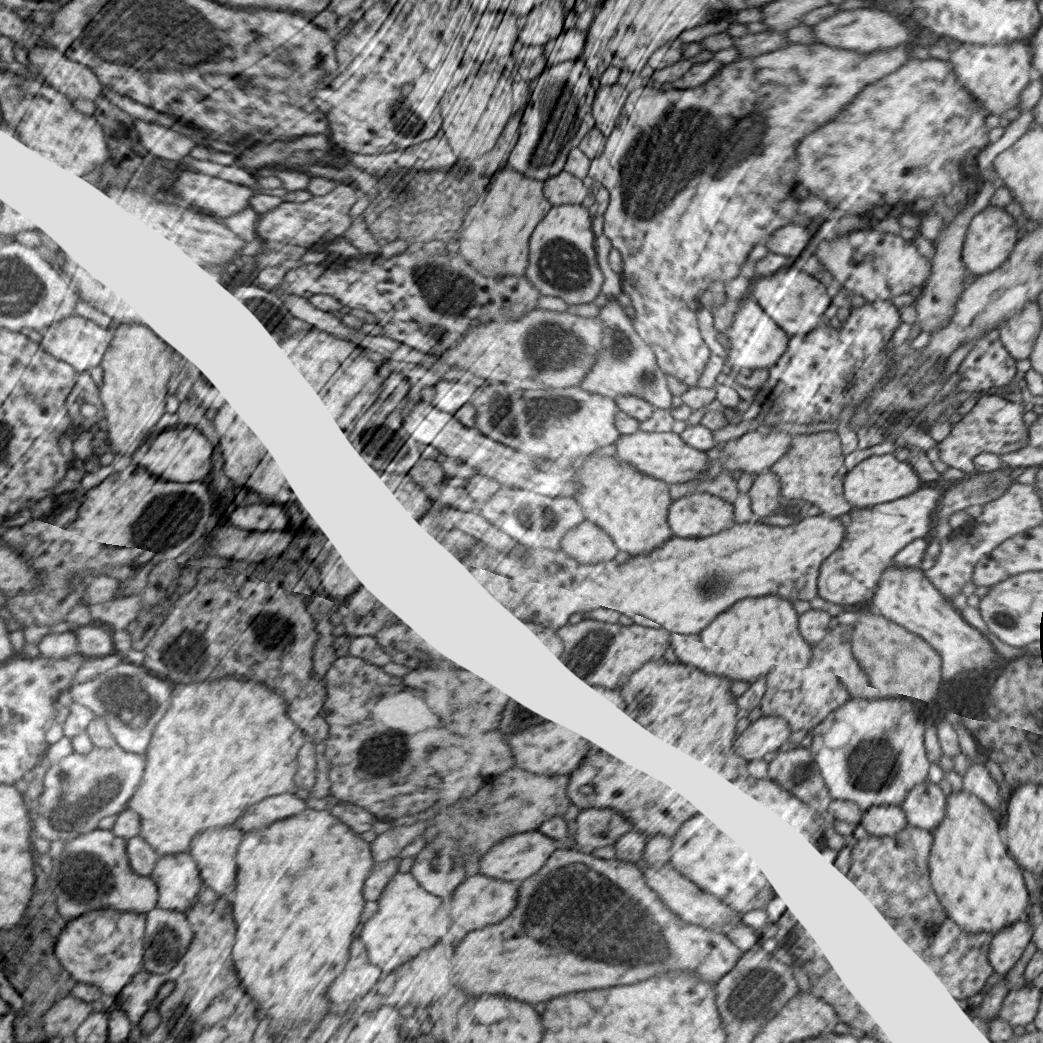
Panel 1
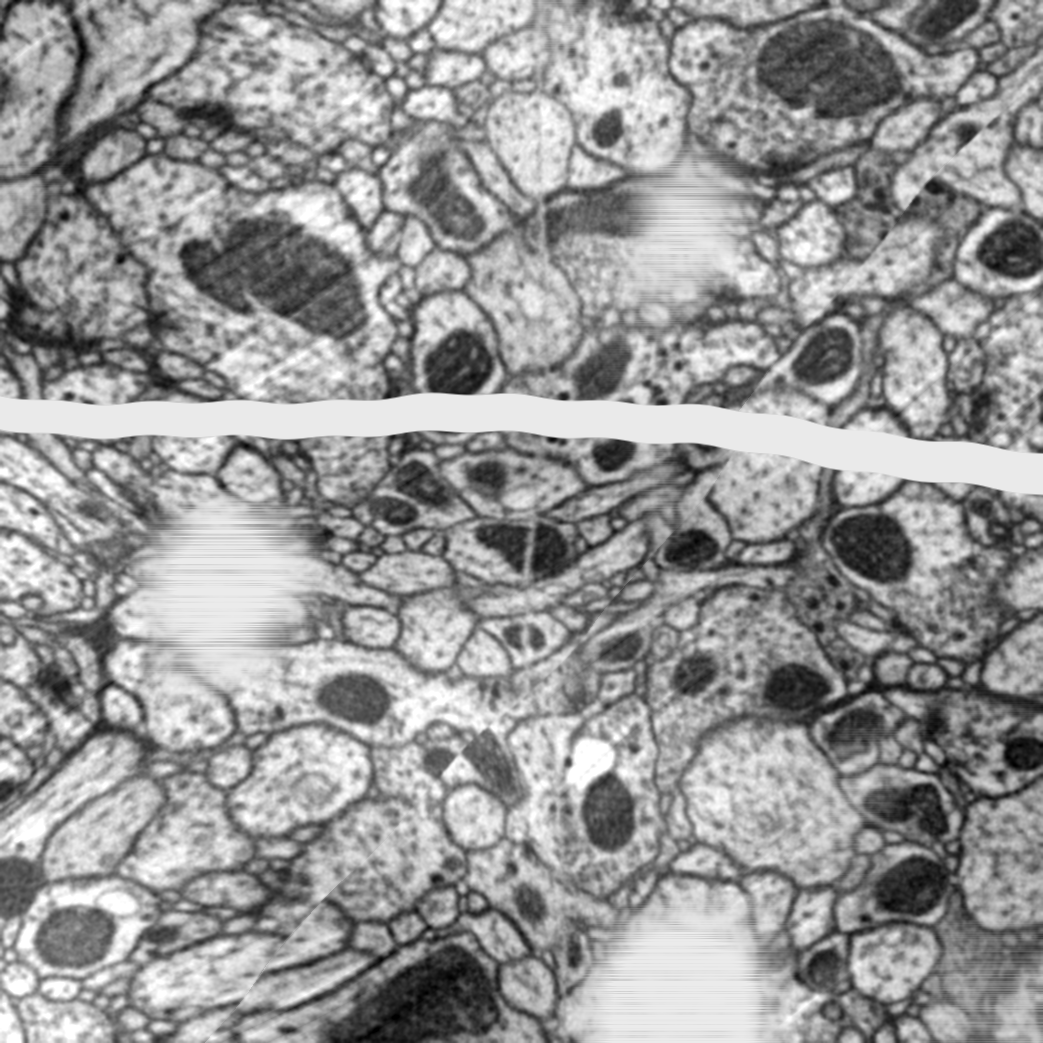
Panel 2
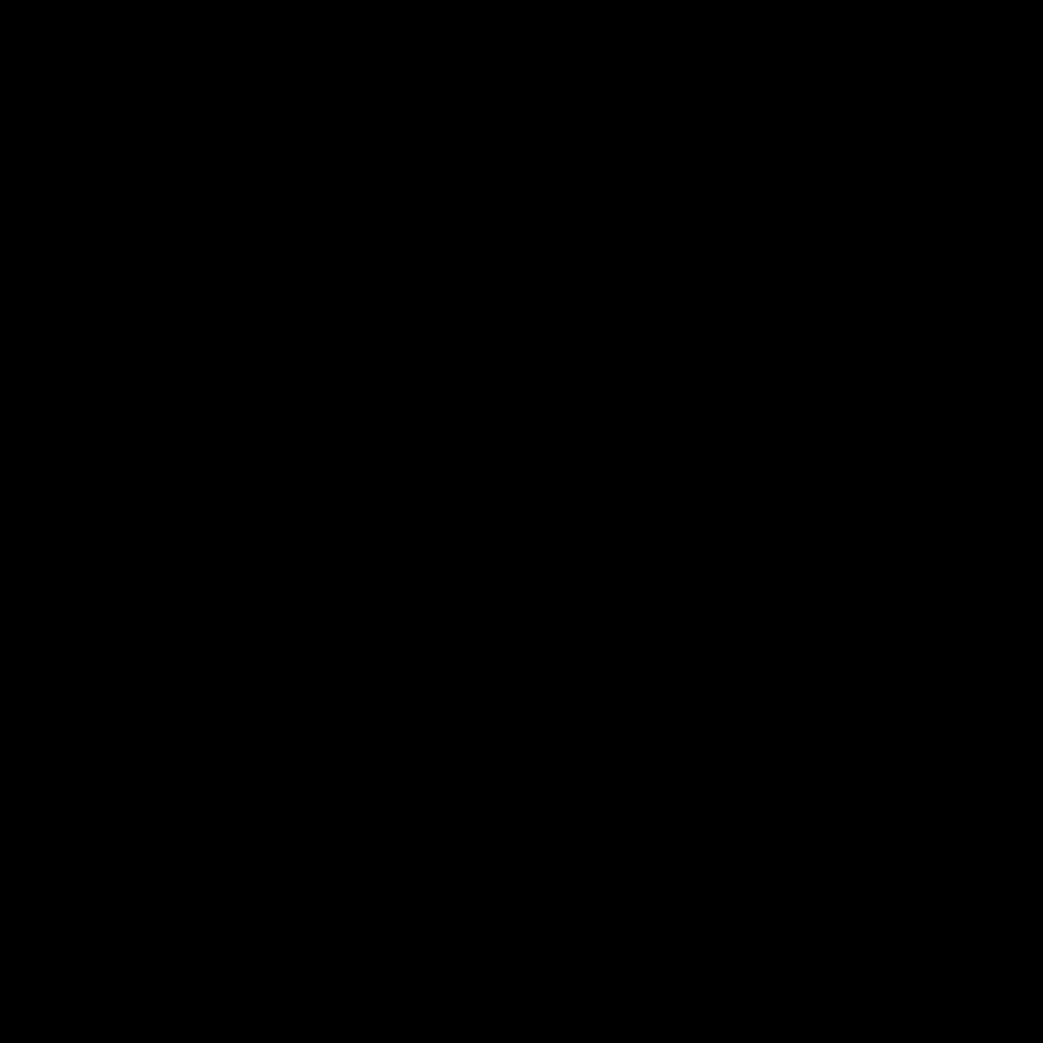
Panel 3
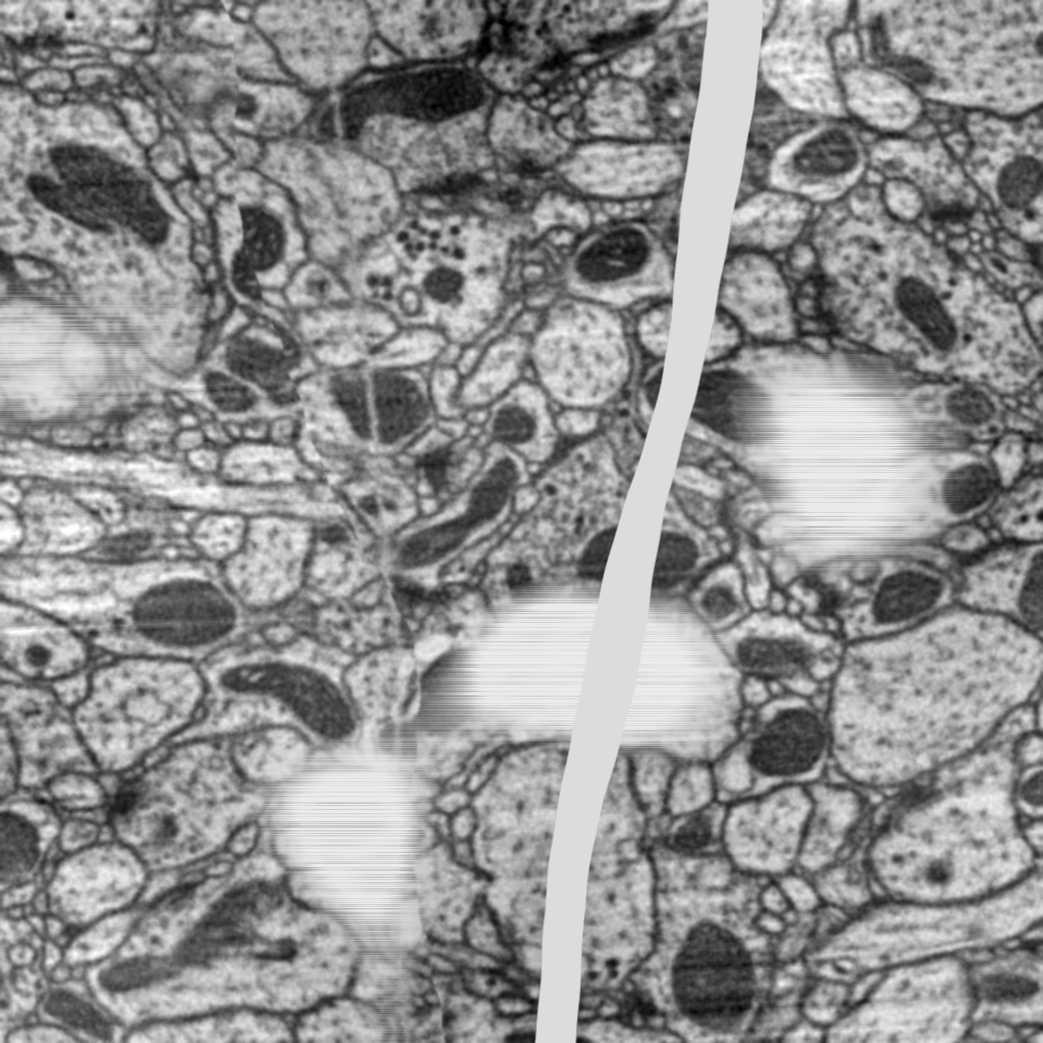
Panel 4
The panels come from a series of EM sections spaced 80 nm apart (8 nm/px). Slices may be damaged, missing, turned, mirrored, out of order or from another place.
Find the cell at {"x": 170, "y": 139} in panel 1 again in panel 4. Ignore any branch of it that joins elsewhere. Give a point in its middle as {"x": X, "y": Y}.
{"x": 640, "y": 60}

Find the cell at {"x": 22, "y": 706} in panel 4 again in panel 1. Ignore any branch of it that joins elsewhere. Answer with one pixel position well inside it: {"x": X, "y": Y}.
{"x": 799, "y": 684}

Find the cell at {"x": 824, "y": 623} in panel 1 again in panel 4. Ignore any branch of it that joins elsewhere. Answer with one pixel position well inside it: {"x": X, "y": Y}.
{"x": 70, "y": 690}

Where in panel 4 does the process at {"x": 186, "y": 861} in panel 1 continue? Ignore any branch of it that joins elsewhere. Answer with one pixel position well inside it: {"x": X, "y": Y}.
{"x": 693, "y": 789}

